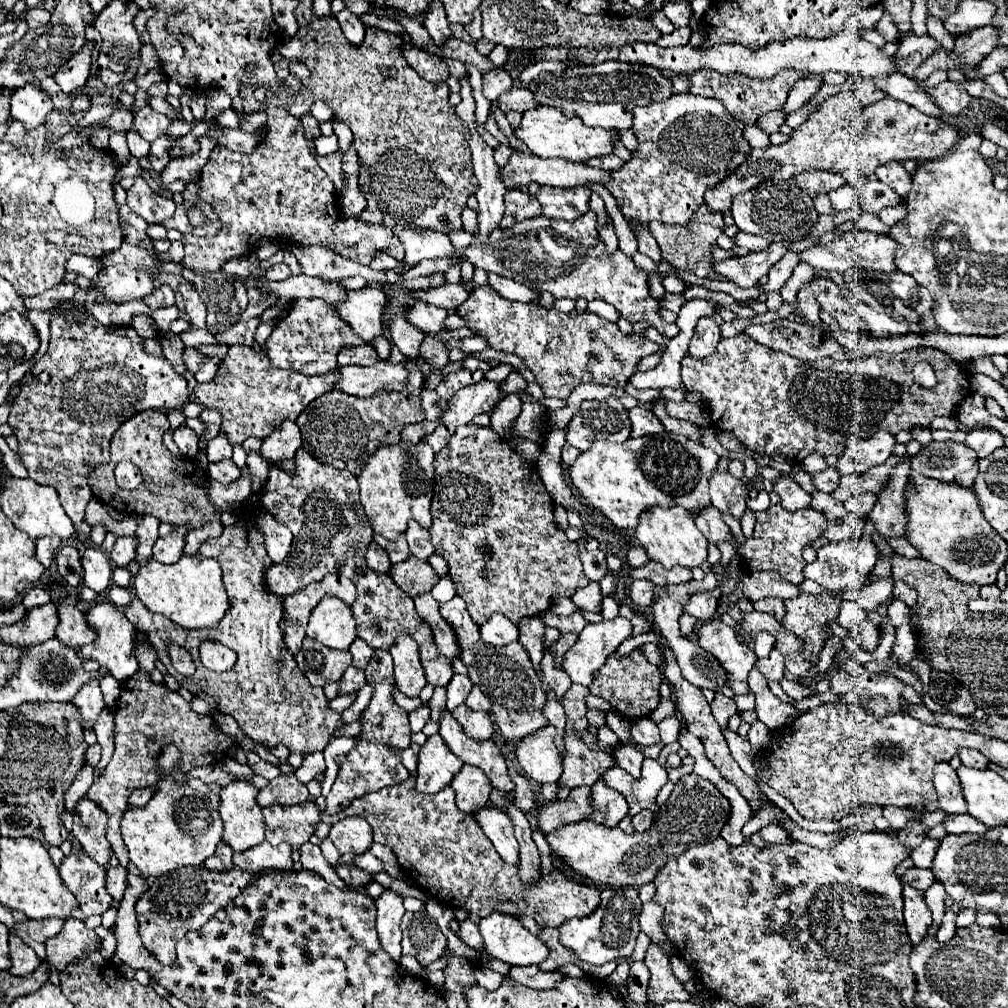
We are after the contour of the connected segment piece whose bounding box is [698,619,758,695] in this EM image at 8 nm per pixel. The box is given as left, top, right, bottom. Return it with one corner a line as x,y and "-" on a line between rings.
718,619
706,621
698,631
698,643
710,651
730,673
728,687
734,693
746,695
748,687
748,673
758,661
756,653
748,647
748,643
738,641
738,635
732,627
720,623

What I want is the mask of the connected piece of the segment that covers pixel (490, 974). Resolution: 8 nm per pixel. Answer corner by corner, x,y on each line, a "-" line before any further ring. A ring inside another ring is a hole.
484,967
476,968
475,977
480,986
490,991
496,990
503,980
503,976
500,973

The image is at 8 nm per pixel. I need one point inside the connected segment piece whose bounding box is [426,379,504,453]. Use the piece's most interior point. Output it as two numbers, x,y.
481,398

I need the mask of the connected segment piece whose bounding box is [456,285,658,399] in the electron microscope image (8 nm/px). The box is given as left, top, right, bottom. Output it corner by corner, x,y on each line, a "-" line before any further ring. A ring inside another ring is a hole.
490,285
472,289
456,313
468,321
470,329
486,337
492,349
502,349
522,357
526,367
536,375
536,381
546,397
568,399
570,391
580,383
624,387
628,377
636,373
638,363
646,355
658,351
658,343
640,335
626,337
620,333
616,323
610,323
594,313
570,317
558,309
550,311
540,303
508,301

